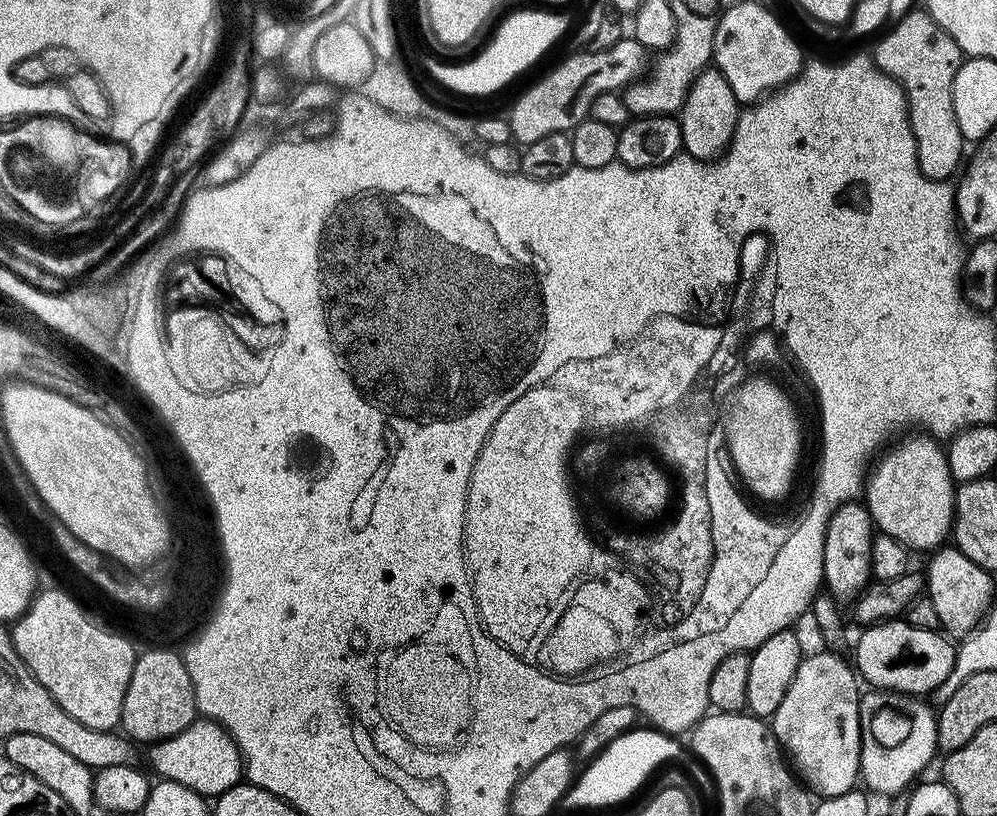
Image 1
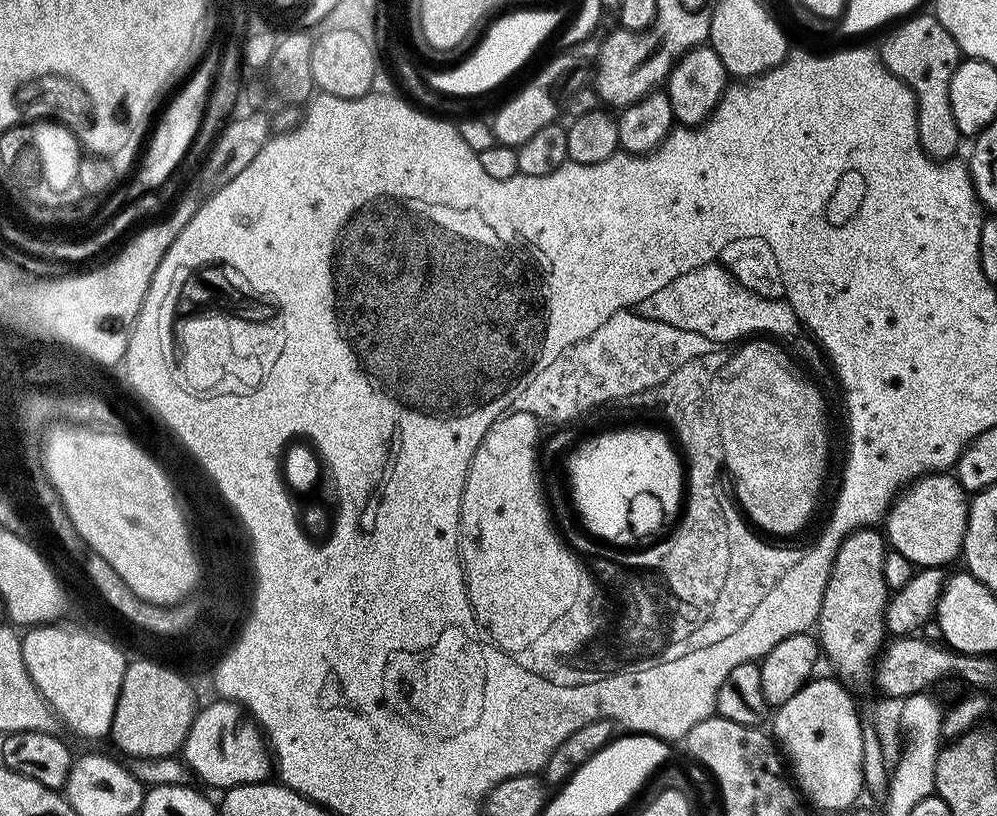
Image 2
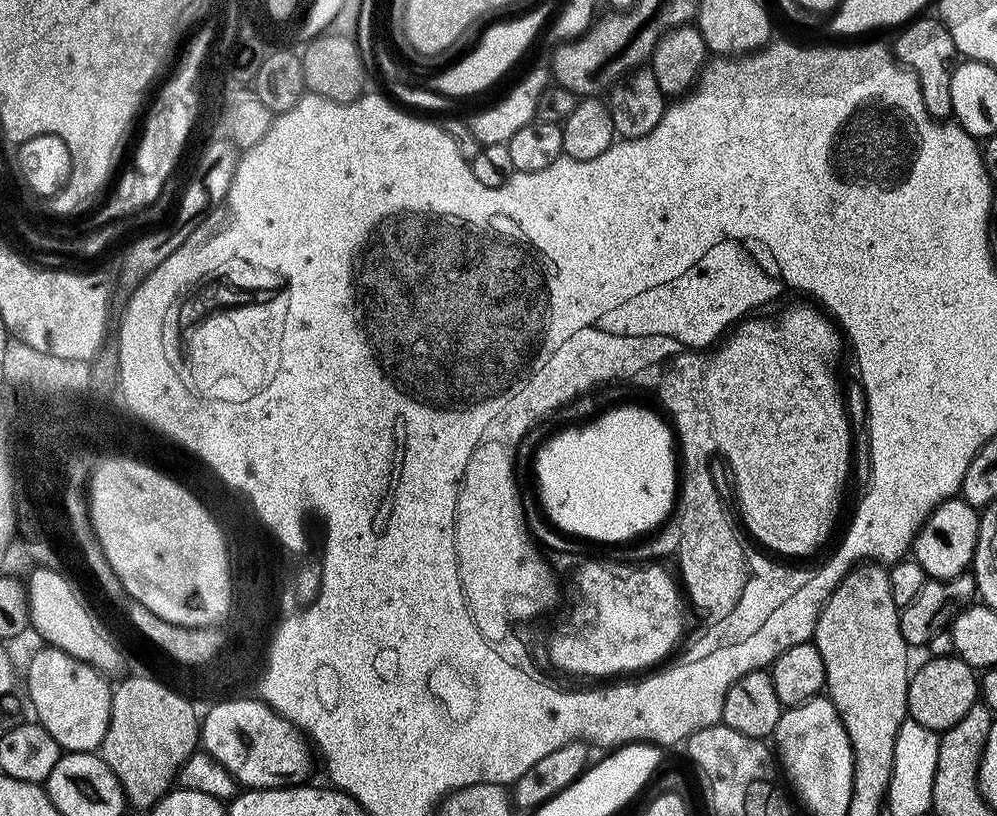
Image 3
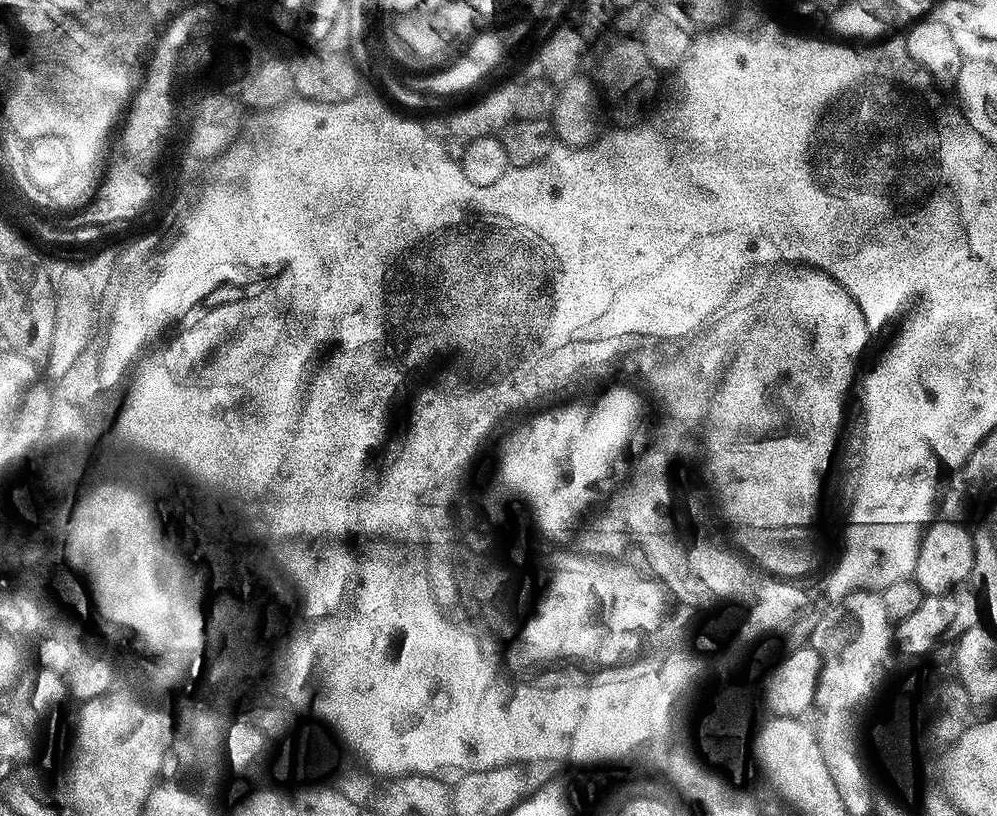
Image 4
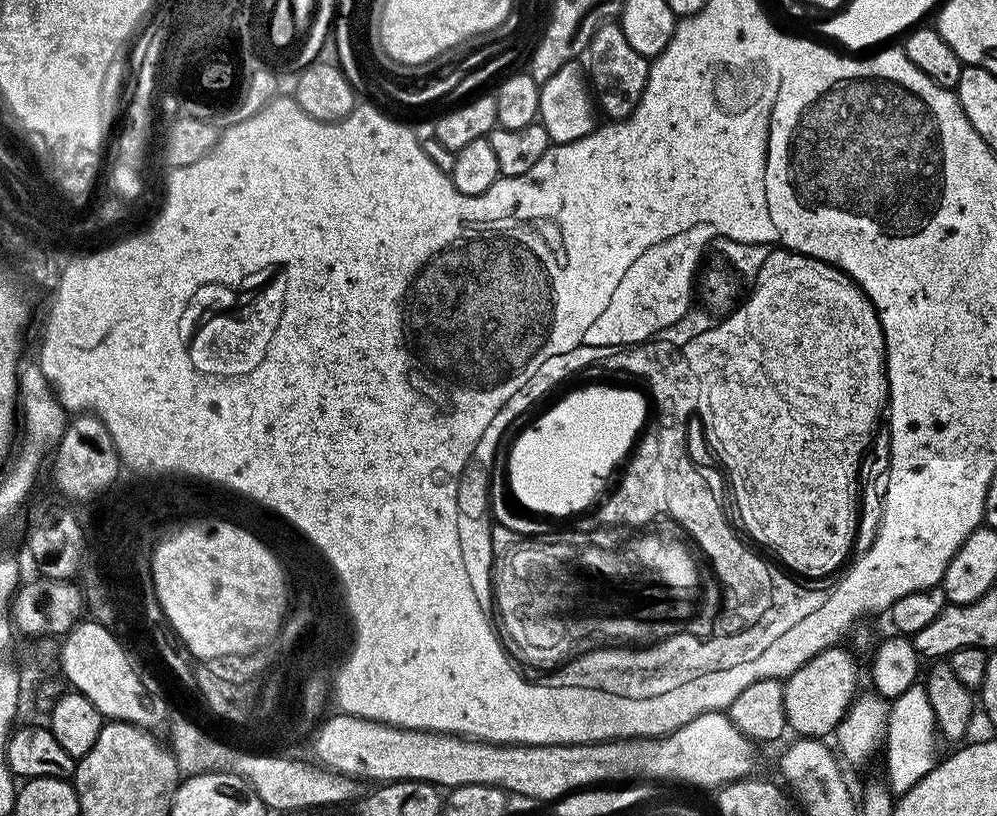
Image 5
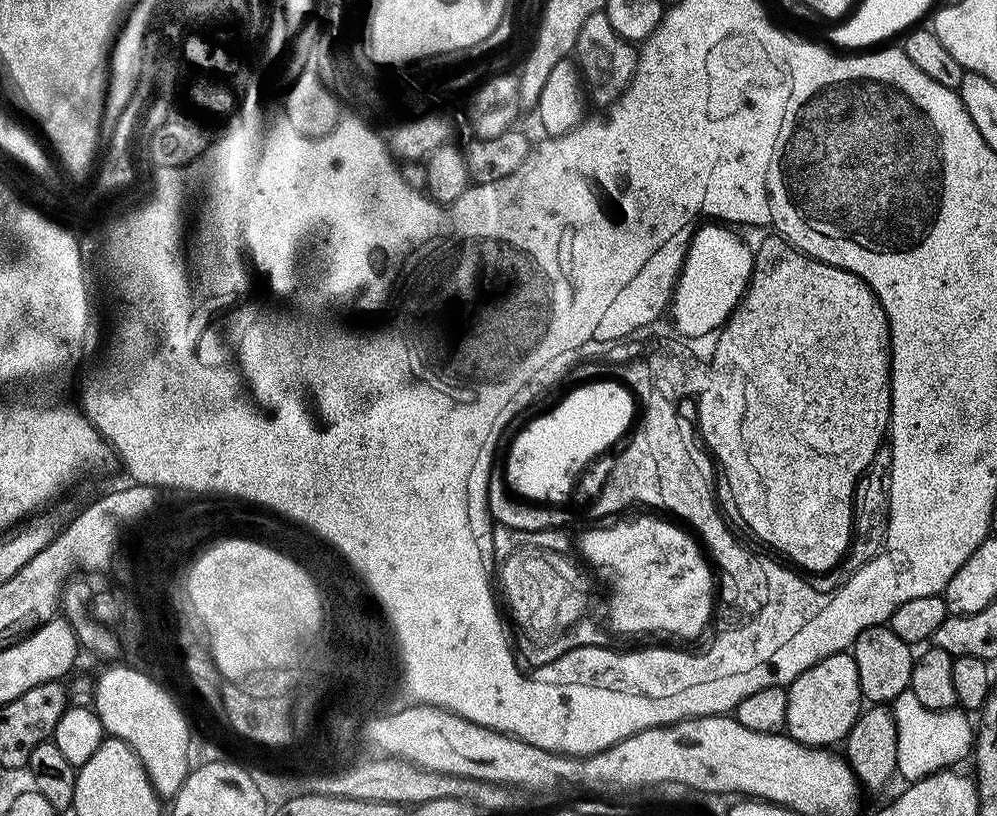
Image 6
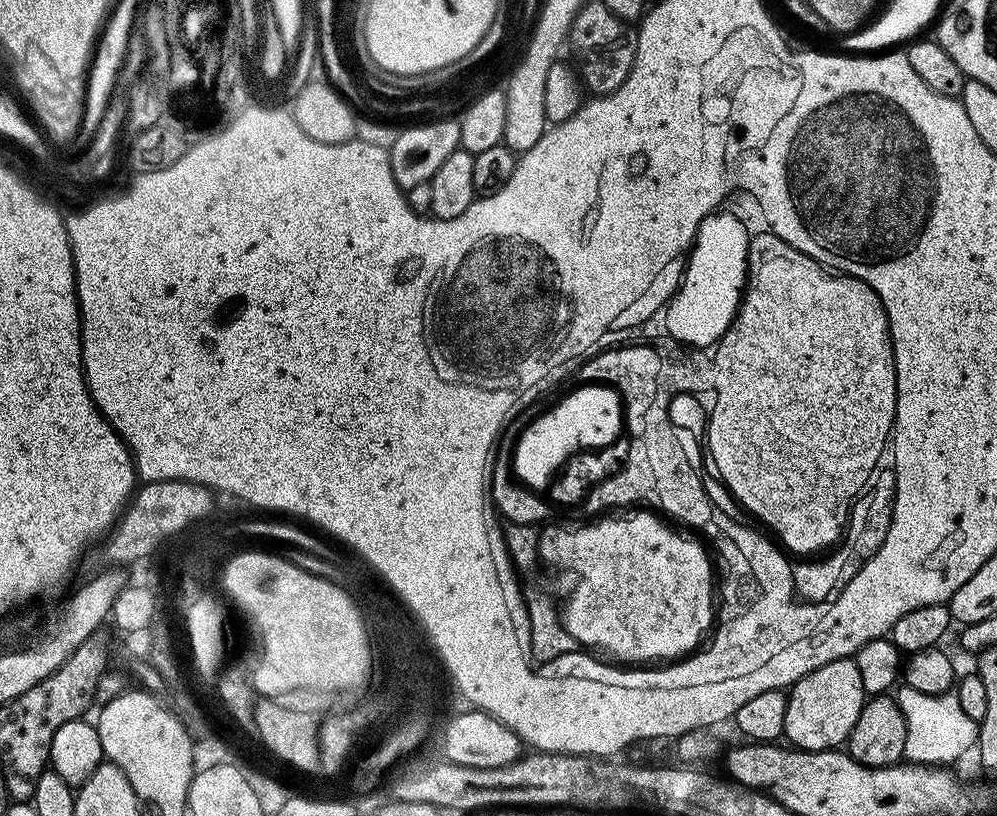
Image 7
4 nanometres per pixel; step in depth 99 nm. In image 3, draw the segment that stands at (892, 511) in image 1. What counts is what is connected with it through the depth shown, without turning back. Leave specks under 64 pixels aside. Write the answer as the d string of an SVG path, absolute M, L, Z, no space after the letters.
M963 498L944 500L928 515L928 519L912 542L911 555L920 563L922 570L933 580L949 580L969 571L978 546L980 512L972 508Z

